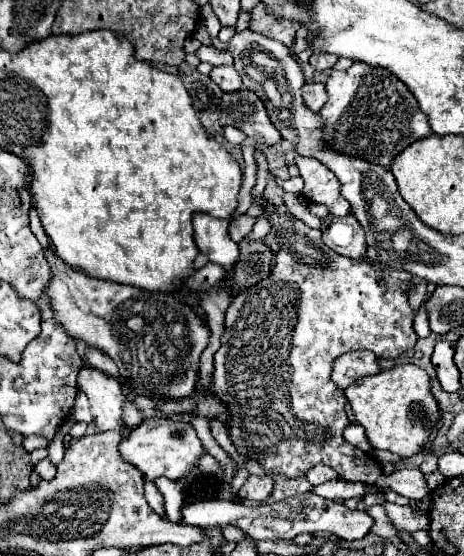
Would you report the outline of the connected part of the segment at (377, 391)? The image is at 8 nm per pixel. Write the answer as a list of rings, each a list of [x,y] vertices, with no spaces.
[[[400,364],[374,376],[360,378],[344,390],[356,422],[364,426],[366,438],[374,448],[388,450],[402,458],[414,456],[426,448],[430,432],[436,424],[438,402],[430,390],[428,374],[416,364]]]

